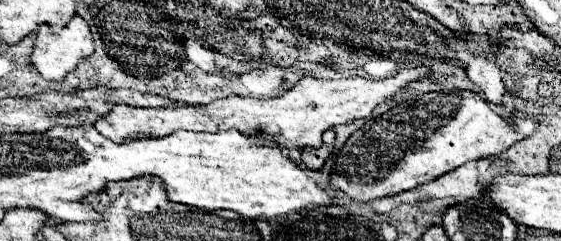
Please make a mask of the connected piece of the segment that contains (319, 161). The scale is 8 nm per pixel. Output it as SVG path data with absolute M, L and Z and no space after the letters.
M302 149L302 153L300 153L300 161L302 161L302 165L304 167L308 167L308 169L320 169L322 165L324 165L324 161L328 159L328 155L330 155L330 151L332 149Z

